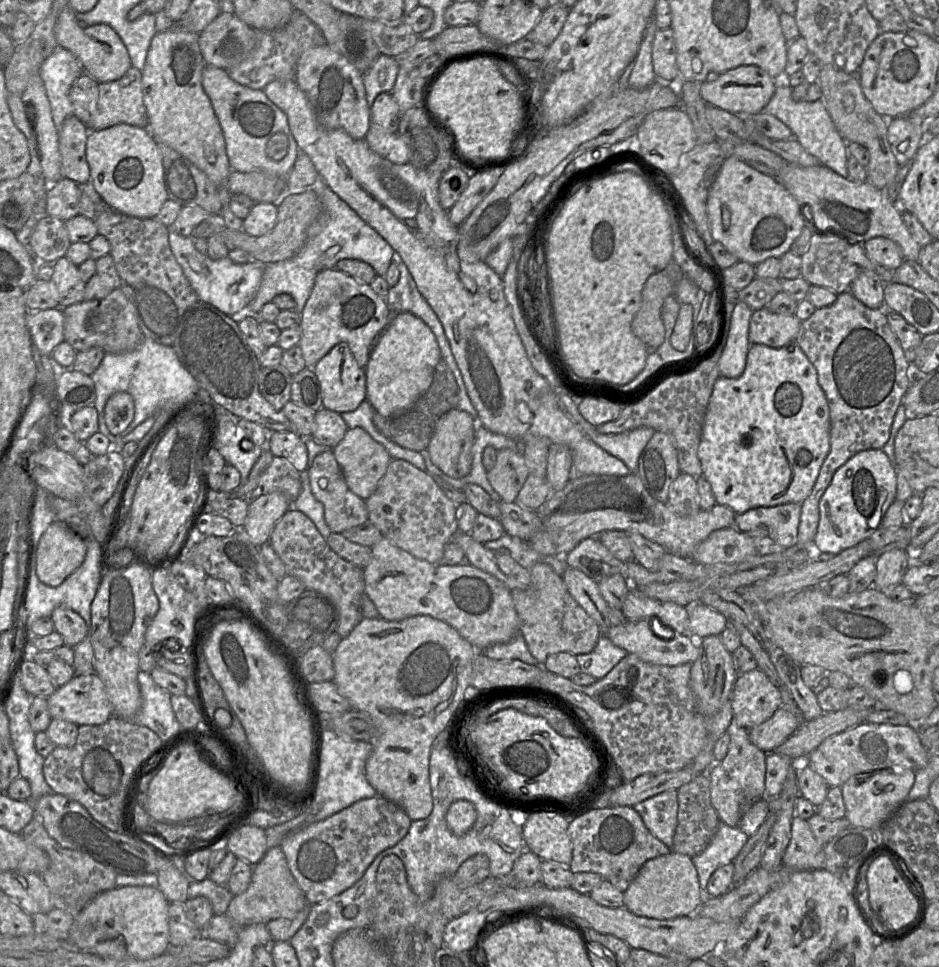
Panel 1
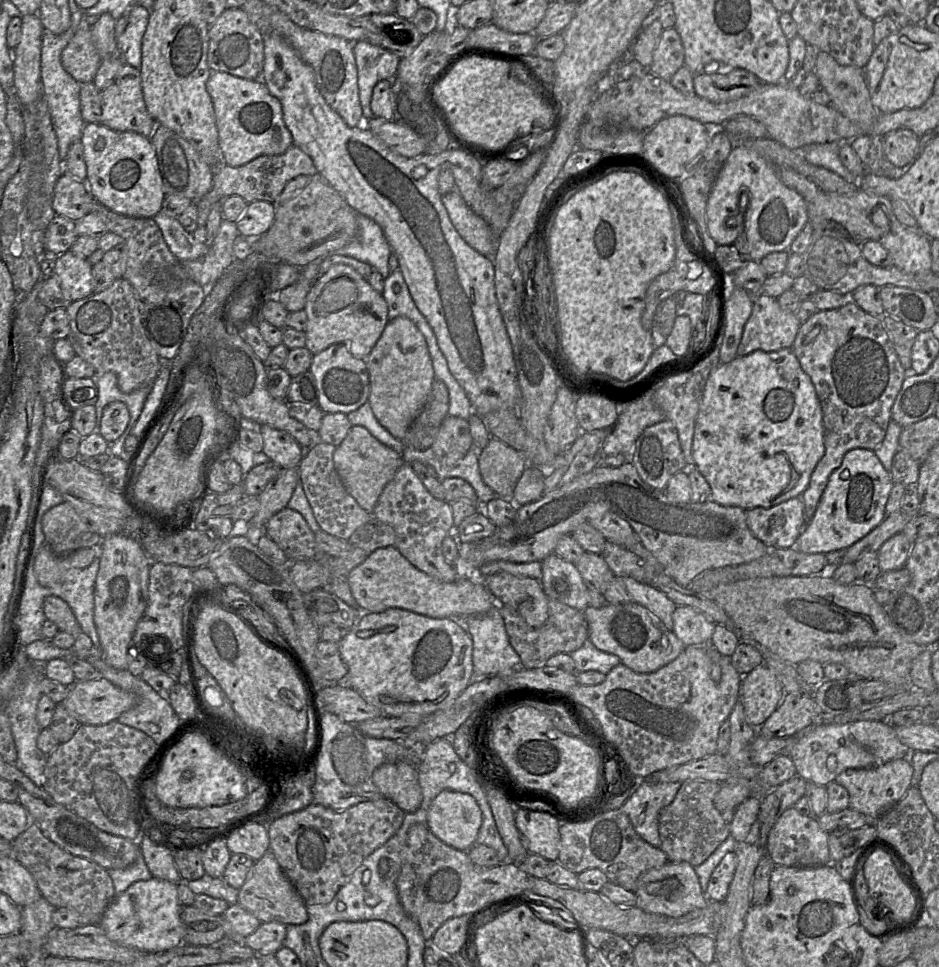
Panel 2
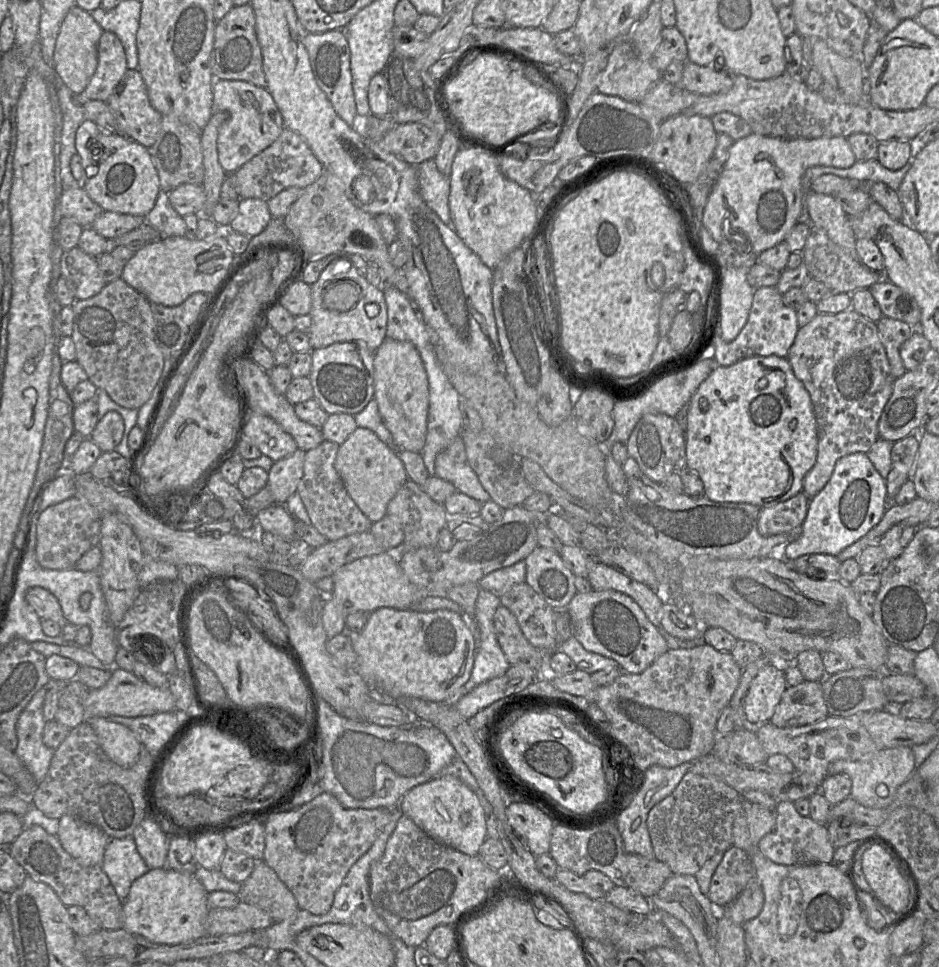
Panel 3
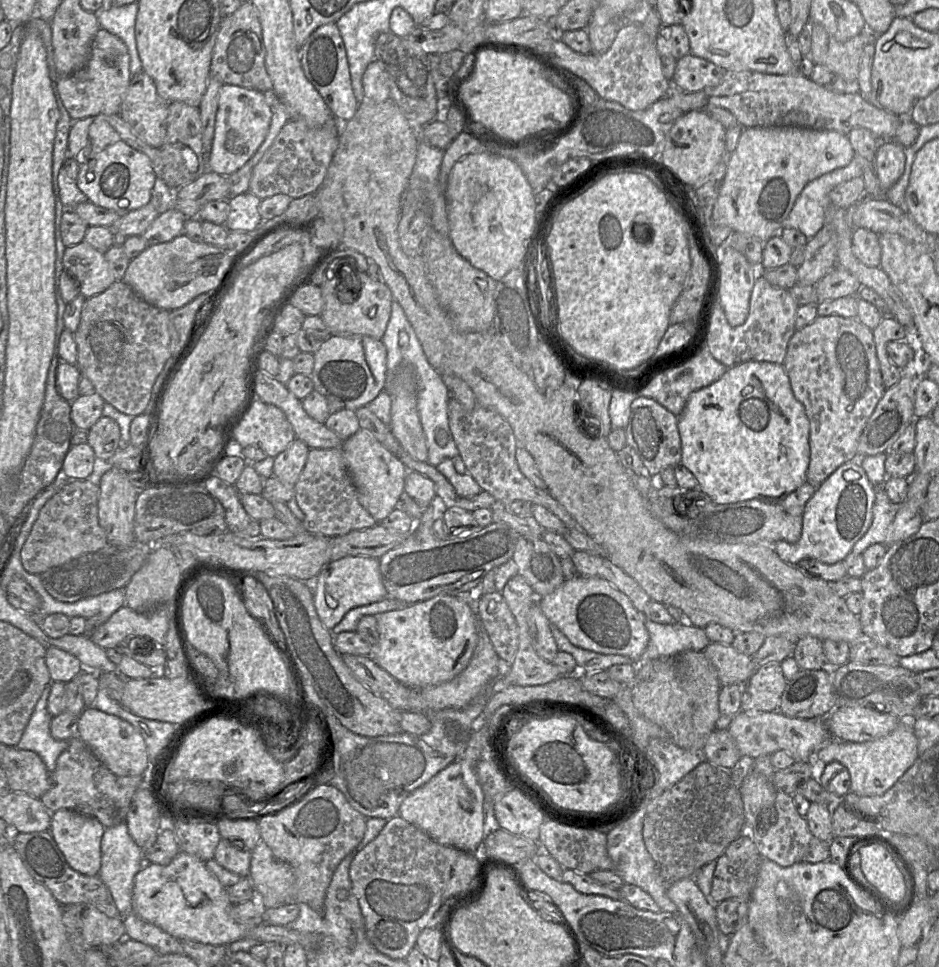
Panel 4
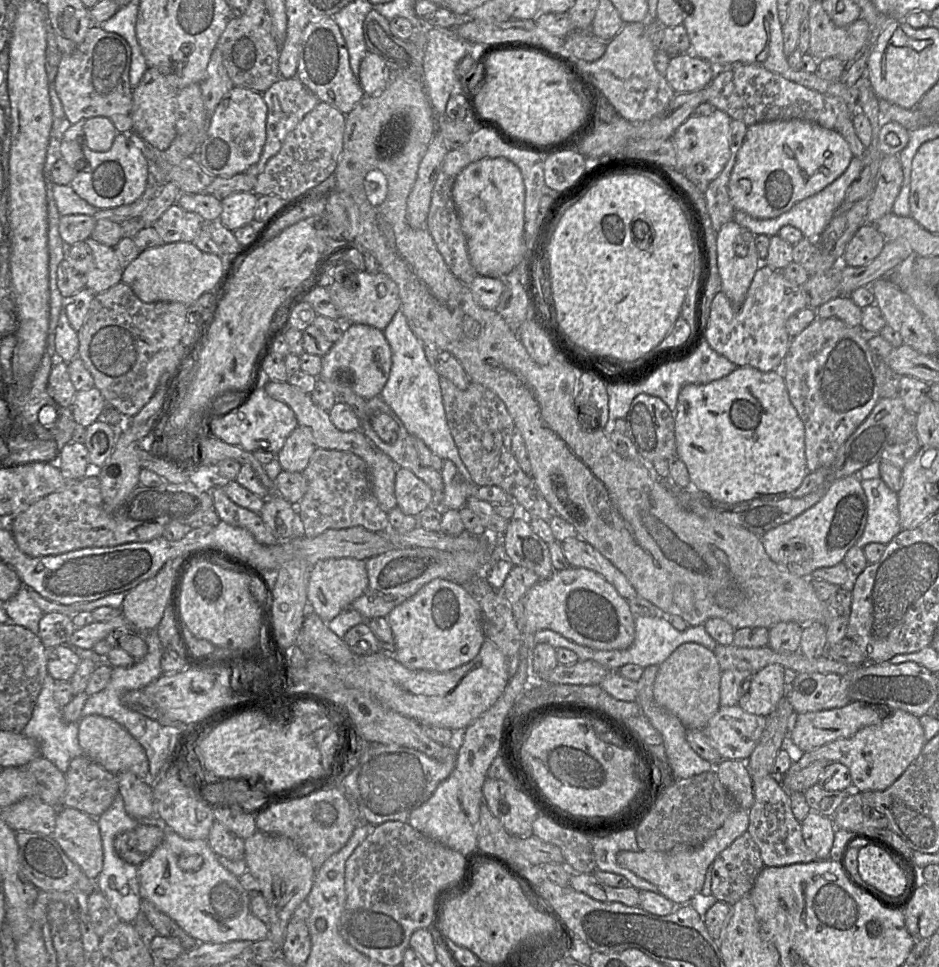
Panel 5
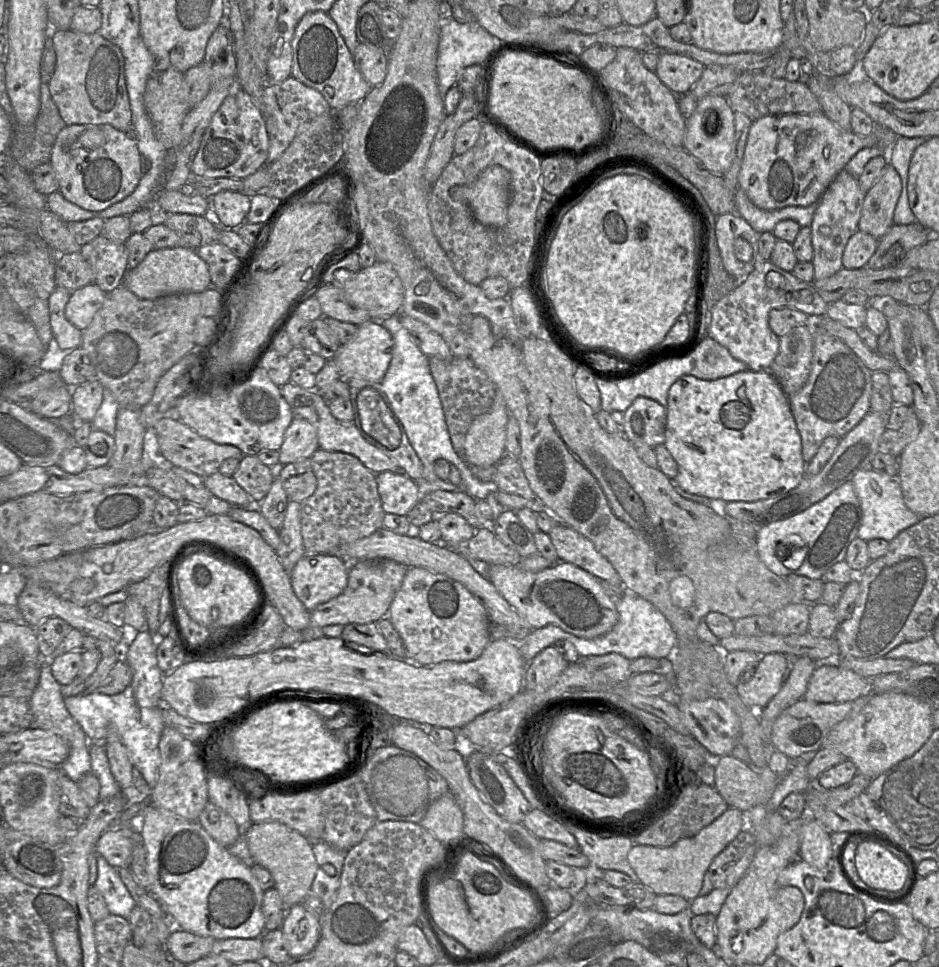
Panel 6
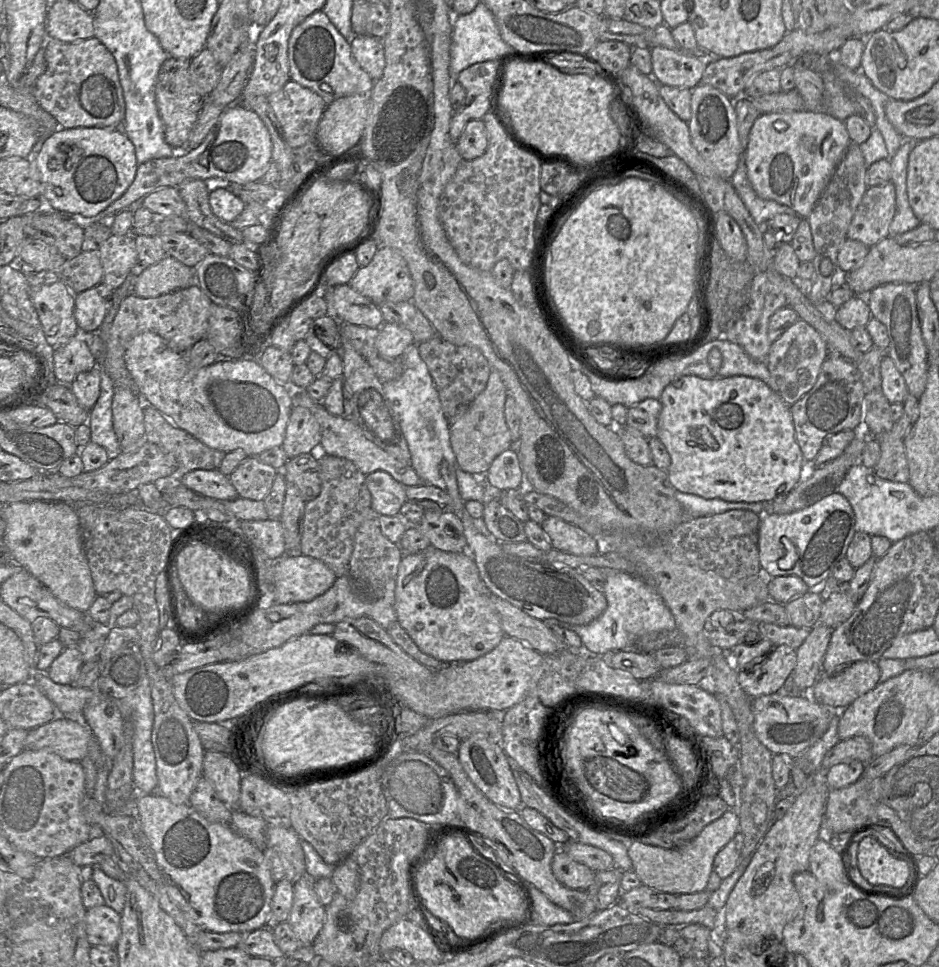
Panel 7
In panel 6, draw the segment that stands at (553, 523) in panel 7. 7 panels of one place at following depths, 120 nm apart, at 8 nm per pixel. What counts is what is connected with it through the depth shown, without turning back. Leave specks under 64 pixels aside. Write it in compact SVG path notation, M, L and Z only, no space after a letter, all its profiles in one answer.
M563 523L556 525L548 535L559 561L571 563L614 586L623 585L611 563L583 535Z

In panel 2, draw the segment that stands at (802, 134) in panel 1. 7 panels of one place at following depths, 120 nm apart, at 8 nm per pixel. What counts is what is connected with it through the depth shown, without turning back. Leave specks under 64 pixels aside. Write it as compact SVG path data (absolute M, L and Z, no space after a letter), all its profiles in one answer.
M839 142L810 144L805 146L801 153L807 163L830 170L849 183L857 183L859 178L848 171L840 160L840 145Z

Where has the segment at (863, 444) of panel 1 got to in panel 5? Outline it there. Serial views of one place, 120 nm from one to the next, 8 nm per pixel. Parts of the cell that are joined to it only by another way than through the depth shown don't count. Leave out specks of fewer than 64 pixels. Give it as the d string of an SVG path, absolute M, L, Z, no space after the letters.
M817 317L790 340L781 372L789 400L804 425L808 473L830 467L839 449L880 399L877 369L867 334L837 318Z

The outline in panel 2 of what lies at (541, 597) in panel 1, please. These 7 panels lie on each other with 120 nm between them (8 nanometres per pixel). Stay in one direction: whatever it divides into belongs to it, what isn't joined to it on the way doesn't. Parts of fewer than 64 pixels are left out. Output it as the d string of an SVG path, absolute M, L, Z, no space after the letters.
M548 599L548 618L539 628L530 627L511 607L500 606L509 643L519 655L521 667L535 669L546 666L546 661L559 653L571 653L578 650L588 639L588 624L582 611L566 604Z

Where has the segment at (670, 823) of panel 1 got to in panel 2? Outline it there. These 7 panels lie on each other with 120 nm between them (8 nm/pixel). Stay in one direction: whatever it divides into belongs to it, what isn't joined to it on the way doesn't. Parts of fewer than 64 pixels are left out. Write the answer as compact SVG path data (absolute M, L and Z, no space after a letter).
M636 779L635 790L620 808L630 819L636 833L654 847L661 847L658 816L675 798L680 782L650 782Z

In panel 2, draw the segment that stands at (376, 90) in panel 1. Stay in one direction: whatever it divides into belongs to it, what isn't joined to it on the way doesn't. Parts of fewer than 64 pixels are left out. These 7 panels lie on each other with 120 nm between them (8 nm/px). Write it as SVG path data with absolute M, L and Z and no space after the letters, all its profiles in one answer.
M365 41L350 42L357 67L357 84L362 116L374 117L371 98L375 85L382 80L396 77L400 58L392 52Z

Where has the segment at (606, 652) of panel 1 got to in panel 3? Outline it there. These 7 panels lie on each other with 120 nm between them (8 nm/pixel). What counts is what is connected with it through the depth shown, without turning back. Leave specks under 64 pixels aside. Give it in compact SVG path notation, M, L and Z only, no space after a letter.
M574 636L563 642L558 651L568 655L577 666L577 670L590 675L606 668L619 667L615 660L587 651Z

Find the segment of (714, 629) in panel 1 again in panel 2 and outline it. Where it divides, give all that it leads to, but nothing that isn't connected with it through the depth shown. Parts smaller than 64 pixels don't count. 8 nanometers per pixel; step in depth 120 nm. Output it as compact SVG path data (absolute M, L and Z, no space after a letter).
M677 606L673 612L673 633L688 646L709 645L716 624L689 606Z

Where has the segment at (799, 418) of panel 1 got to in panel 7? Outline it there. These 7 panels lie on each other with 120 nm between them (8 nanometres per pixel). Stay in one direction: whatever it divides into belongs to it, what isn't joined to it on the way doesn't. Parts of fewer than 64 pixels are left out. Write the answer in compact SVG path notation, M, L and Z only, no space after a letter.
M688 375L666 386L659 400L662 404L662 410L657 423L657 438L670 455L671 463L666 472L671 485L677 491L694 494L705 499L722 499L728 502L772 502L777 497L787 494L799 483L803 454L796 441L794 423L790 412L791 406L787 405L780 395L762 380L747 376L703 379Z

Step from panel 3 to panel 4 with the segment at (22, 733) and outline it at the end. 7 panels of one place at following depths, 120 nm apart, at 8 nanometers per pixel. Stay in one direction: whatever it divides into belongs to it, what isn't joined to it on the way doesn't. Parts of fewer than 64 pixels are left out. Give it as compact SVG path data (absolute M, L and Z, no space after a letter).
M51 683L44 688L16 747L37 753L44 761L47 770L52 772L56 768L59 755L68 747L69 740L57 740L50 733L53 718L47 710L50 692Z

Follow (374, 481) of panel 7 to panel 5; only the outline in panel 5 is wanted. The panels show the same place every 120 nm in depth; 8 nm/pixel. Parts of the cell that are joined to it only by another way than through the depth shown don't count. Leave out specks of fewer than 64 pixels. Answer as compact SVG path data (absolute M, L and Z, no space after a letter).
M397 468L395 475L396 507L405 515L417 517L429 507L433 490L409 469Z

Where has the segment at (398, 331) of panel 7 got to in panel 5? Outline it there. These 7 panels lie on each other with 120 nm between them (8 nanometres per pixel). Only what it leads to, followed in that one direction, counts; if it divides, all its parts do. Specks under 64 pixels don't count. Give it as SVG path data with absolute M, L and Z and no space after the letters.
M346 324L339 340L322 356L318 377L339 394L354 393L365 400L379 396L392 366L391 348L383 331L365 324Z

